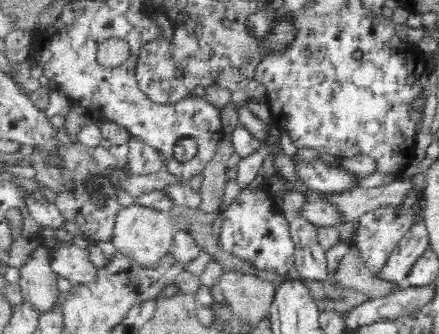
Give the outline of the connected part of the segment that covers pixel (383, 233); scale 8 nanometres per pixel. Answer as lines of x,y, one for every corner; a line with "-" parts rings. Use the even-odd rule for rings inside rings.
386,206
368,211
358,218
359,227
351,243
361,246
363,260
367,260
373,275
387,261
401,238
415,223
415,217
414,208
397,217
395,207

